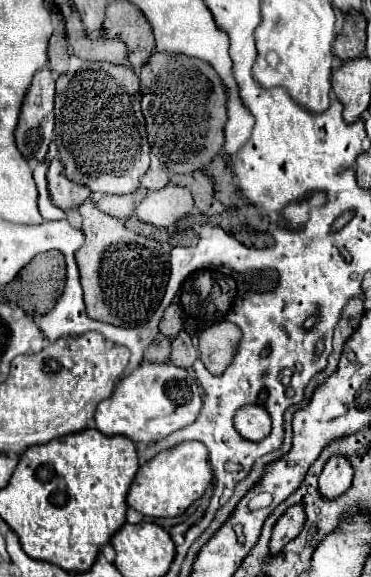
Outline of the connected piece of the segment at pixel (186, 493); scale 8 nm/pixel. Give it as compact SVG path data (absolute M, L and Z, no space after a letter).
M182 442L172 450L160 452L138 470L128 492L128 506L150 518L174 518L202 498L210 484L212 466L208 462L206 446L202 442Z

